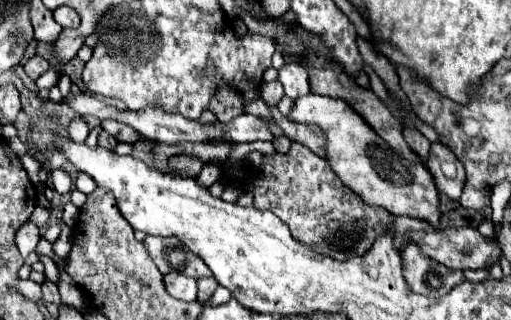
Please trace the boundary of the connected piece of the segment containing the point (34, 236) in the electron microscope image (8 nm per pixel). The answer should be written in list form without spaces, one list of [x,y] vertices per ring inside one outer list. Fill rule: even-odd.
[[[32,221],[24,223],[16,233],[16,245],[24,257],[28,257],[36,249],[38,241],[40,241],[40,229]]]

